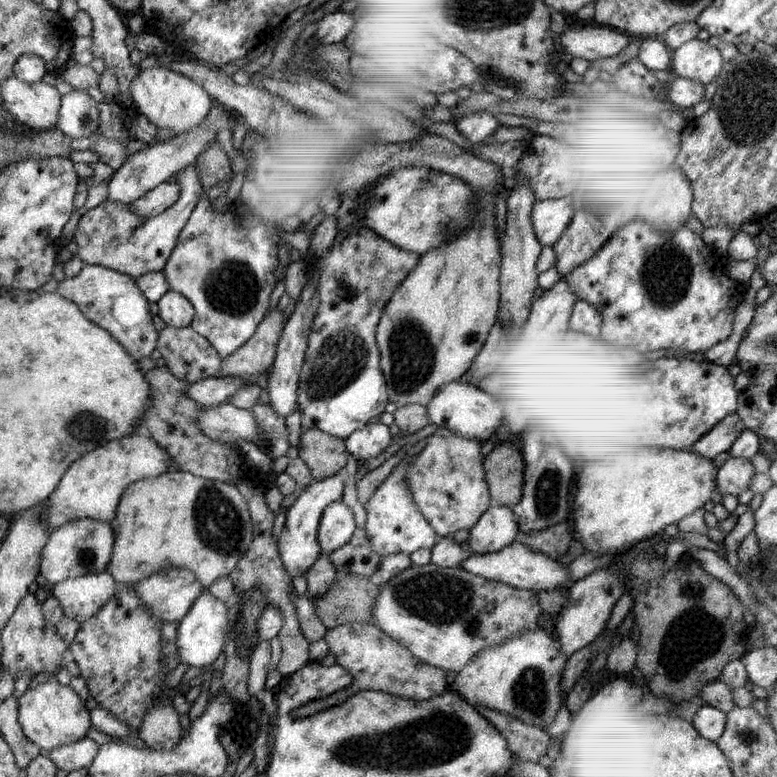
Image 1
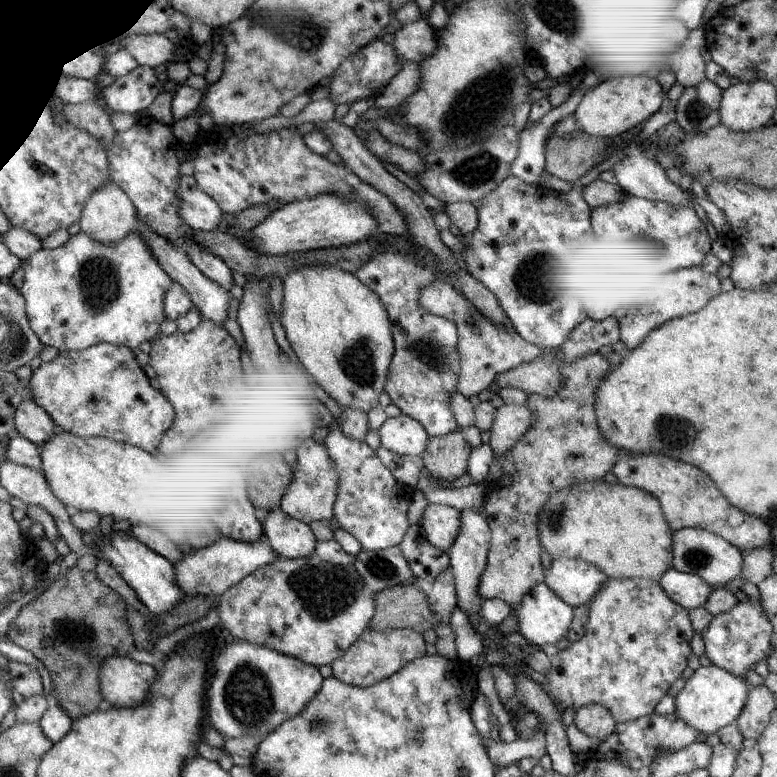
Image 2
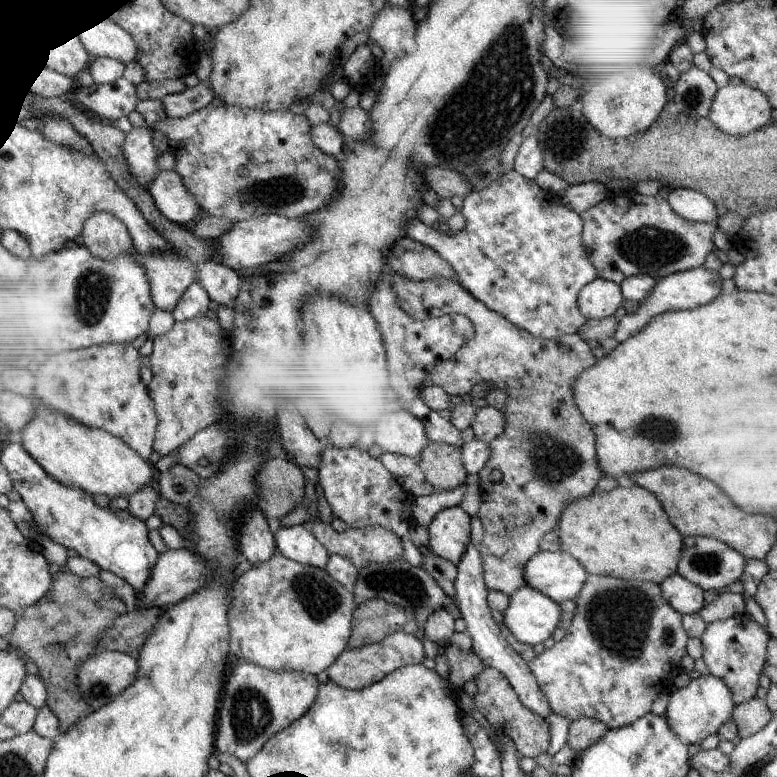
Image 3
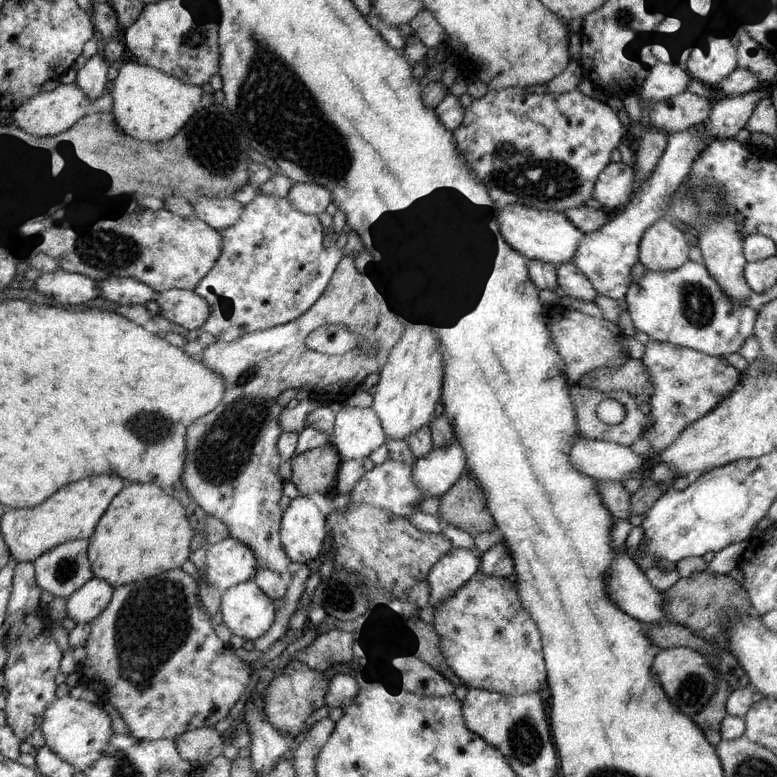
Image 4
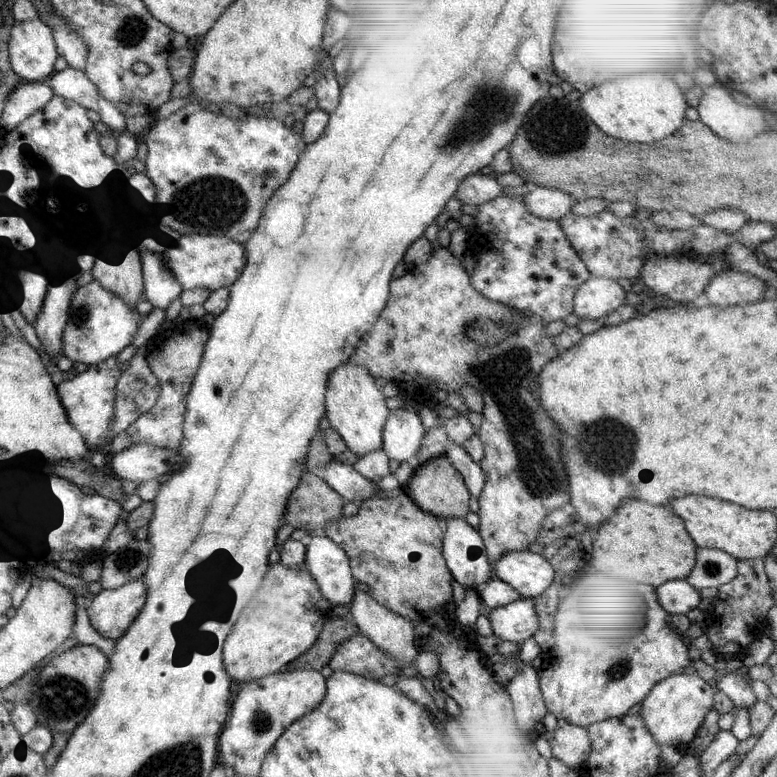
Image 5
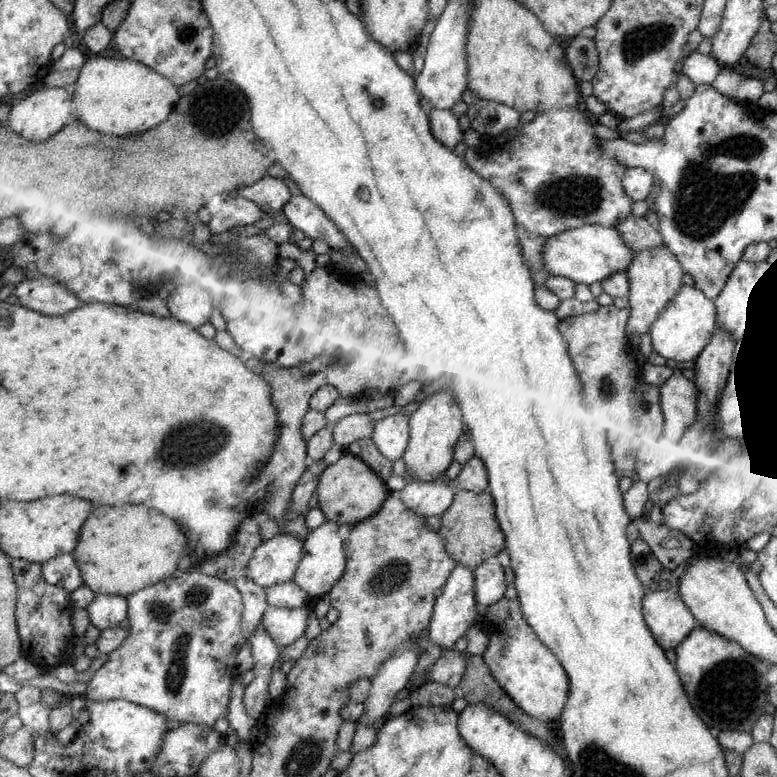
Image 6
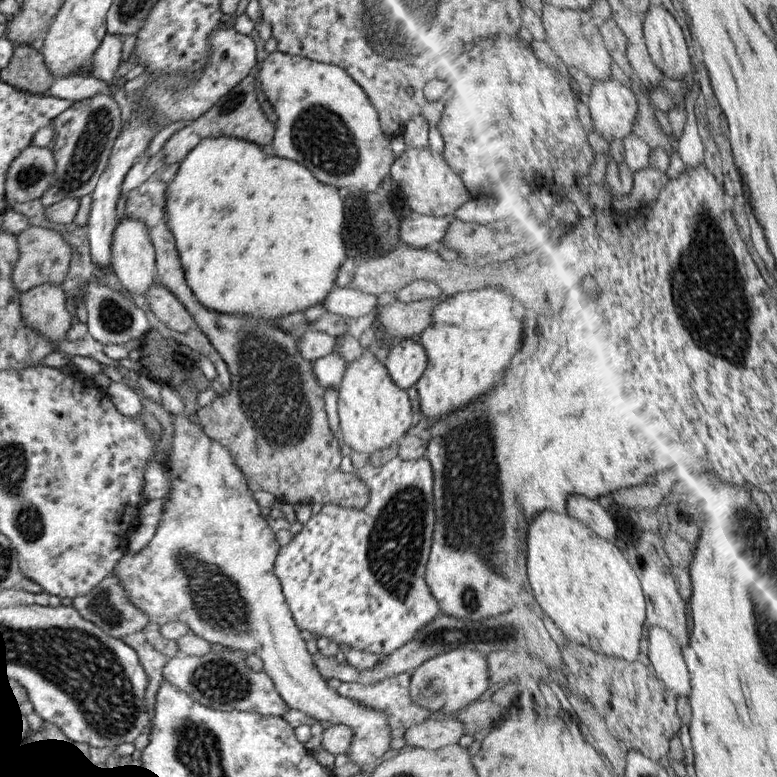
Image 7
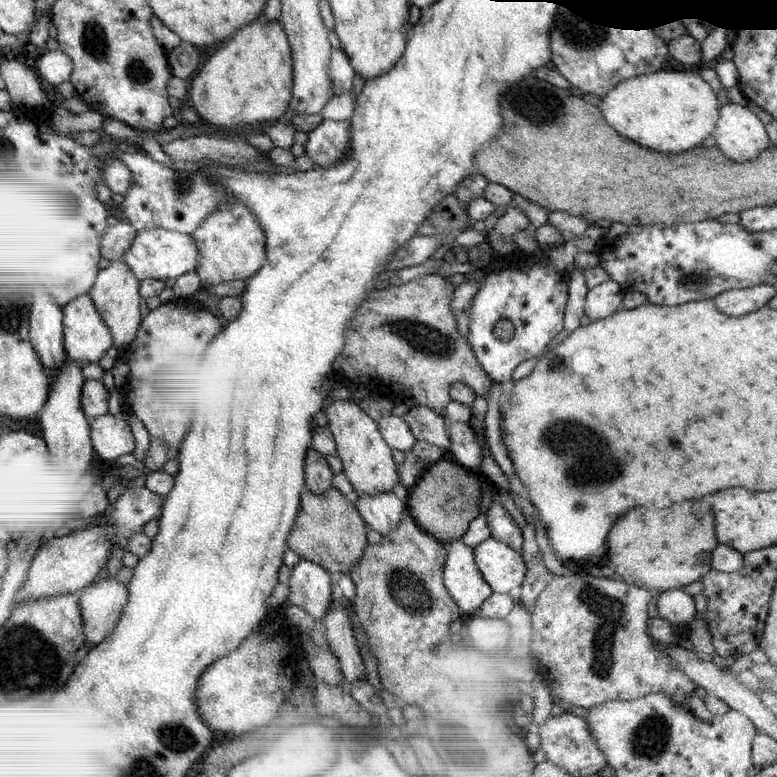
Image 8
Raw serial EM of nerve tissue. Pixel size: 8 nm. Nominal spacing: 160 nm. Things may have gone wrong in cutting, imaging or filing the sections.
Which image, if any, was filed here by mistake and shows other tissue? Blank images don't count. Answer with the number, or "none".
7

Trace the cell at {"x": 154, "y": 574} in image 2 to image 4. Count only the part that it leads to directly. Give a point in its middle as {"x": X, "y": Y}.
{"x": 722, "y": 507}

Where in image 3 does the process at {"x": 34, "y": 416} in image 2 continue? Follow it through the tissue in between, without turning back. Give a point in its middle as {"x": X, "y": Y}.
{"x": 14, "y": 410}

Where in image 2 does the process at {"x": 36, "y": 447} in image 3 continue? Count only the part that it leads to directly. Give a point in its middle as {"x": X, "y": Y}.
{"x": 118, "y": 480}

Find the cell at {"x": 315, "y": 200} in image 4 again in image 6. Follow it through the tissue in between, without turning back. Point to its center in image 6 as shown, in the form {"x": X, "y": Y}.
{"x": 274, "y": 194}

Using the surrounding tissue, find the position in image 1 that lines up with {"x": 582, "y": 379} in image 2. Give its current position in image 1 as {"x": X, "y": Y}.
{"x": 195, "y": 384}

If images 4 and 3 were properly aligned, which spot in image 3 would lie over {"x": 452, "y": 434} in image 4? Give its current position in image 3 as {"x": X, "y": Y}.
{"x": 304, "y": 433}

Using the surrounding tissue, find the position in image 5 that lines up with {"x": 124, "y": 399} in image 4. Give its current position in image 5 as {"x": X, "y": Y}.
{"x": 653, "y": 407}

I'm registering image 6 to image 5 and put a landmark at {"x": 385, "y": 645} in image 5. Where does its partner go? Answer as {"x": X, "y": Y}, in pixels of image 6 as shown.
{"x": 403, "y": 661}

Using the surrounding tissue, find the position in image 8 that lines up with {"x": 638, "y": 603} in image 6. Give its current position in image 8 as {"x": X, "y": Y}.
{"x": 137, "y": 587}

